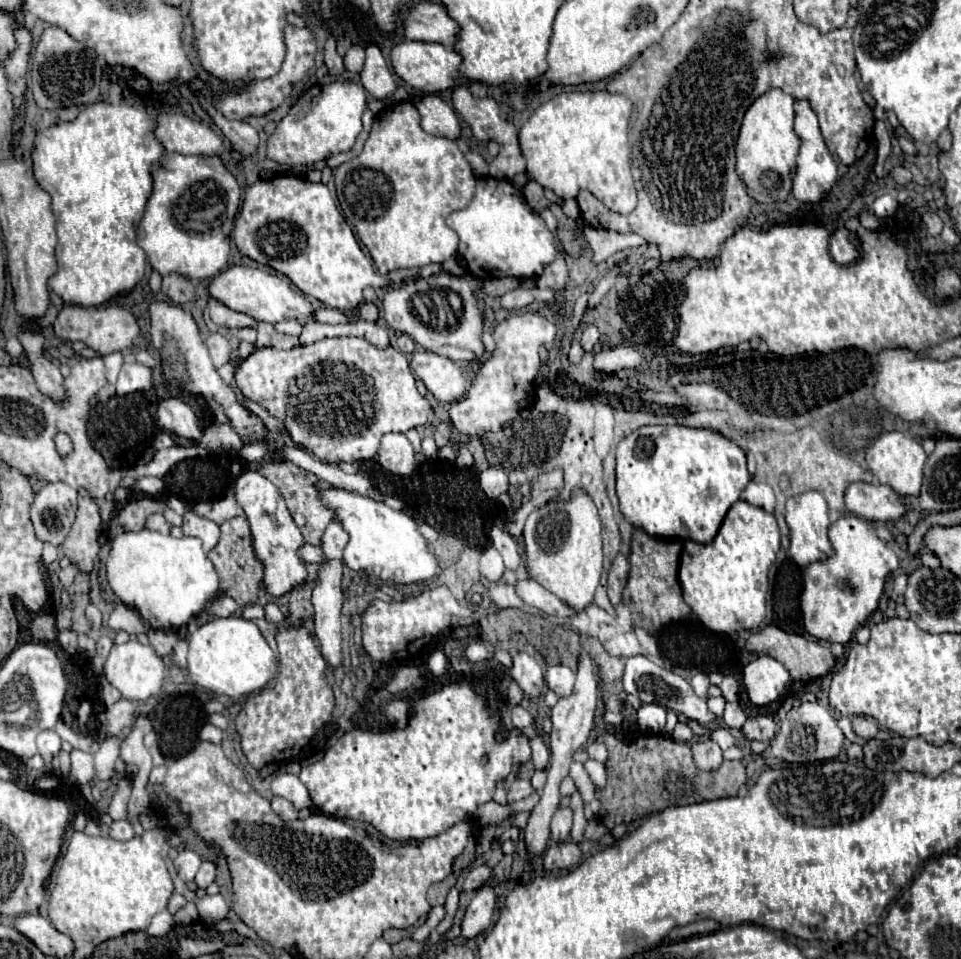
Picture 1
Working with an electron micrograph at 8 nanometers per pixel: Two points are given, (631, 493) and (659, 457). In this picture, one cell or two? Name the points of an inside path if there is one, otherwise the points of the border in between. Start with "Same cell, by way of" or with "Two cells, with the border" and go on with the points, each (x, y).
Same cell, by way of (657, 480)

